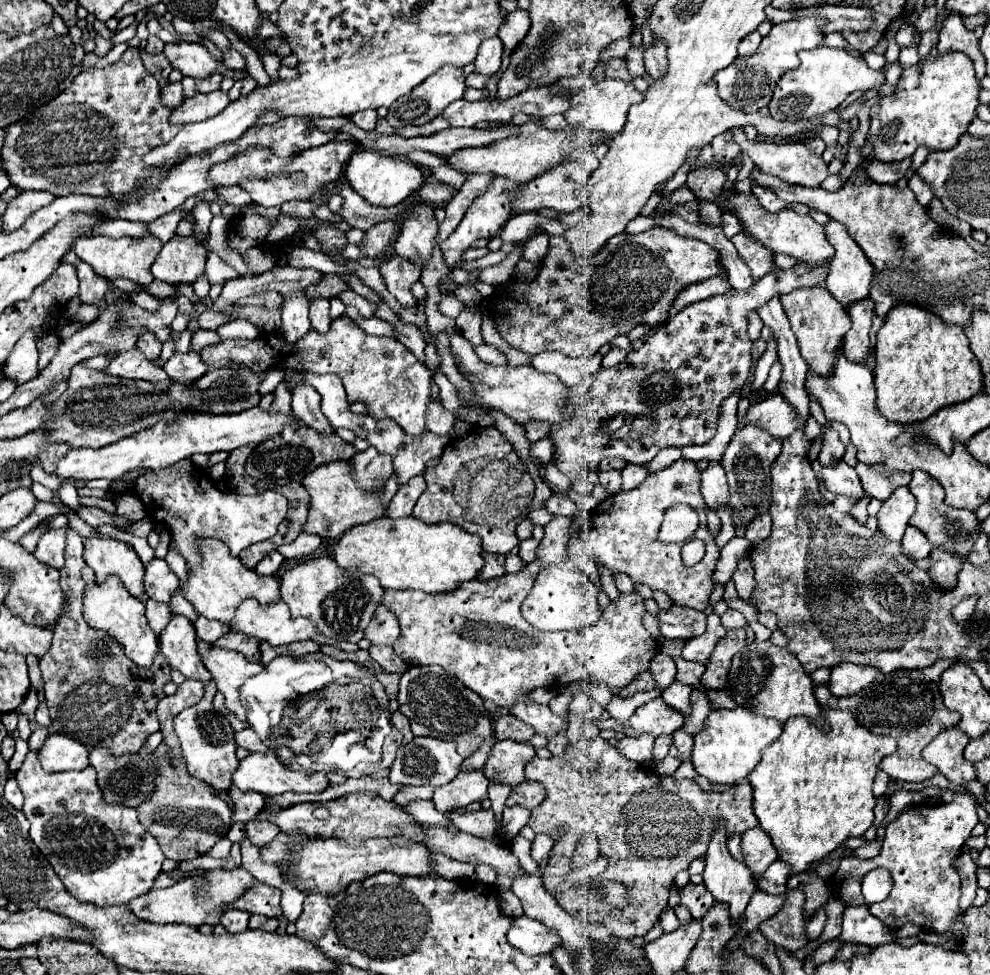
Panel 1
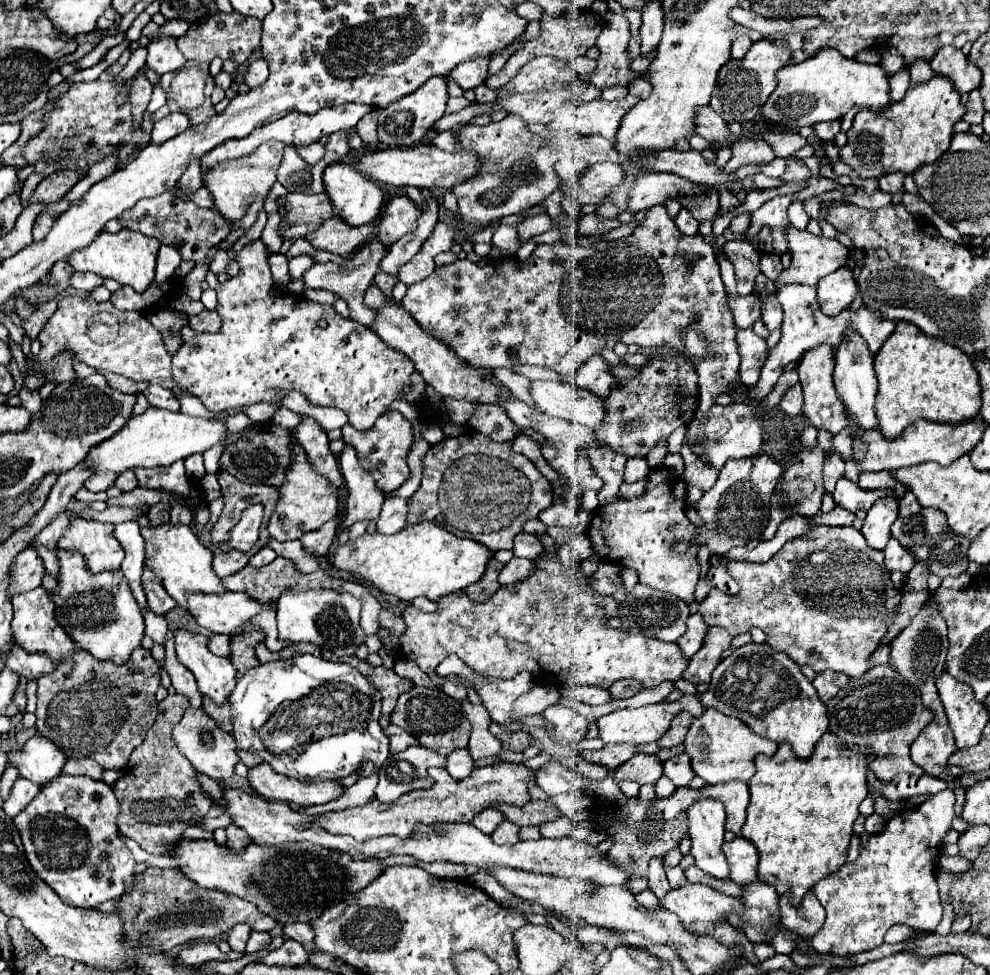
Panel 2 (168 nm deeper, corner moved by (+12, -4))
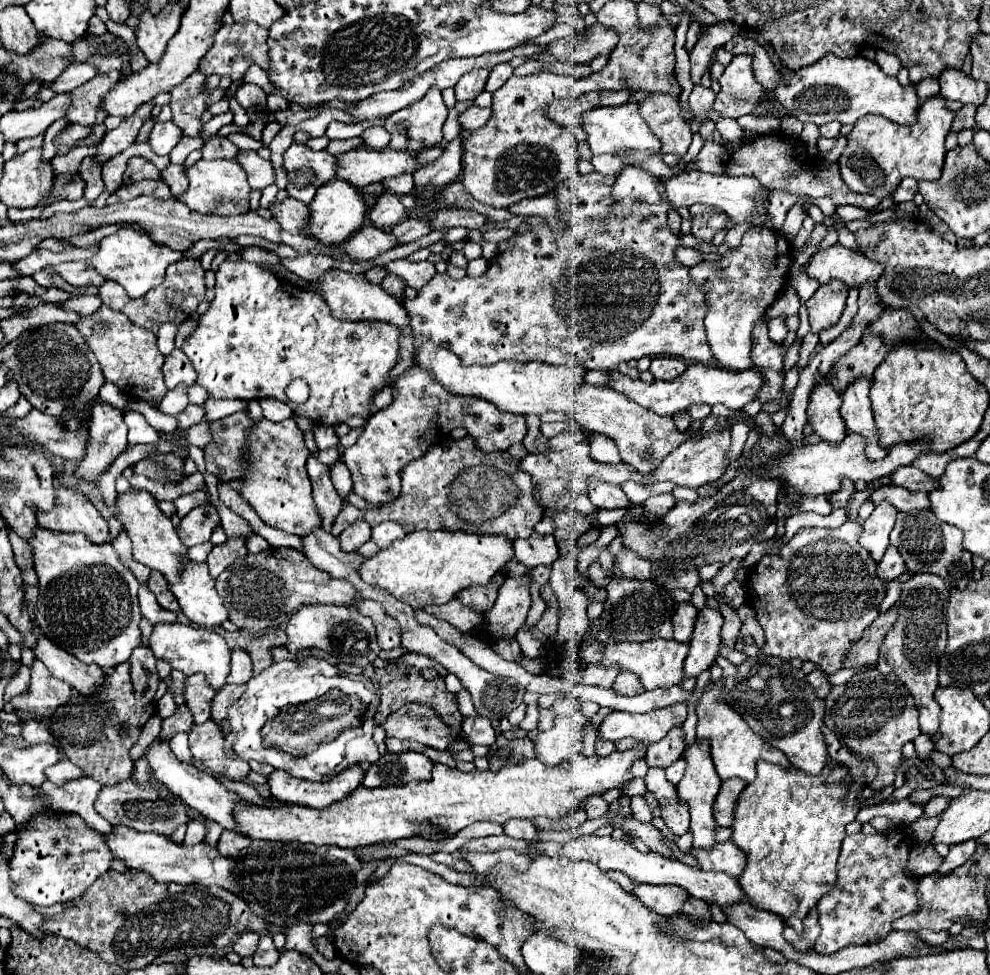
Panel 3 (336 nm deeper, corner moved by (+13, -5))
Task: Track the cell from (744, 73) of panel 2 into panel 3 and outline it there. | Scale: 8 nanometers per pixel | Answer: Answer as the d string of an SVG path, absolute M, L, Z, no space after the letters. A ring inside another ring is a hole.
M736 55L720 77L720 91L716 93L714 111L722 117L738 119L756 109L762 95L762 85L752 73L752 57Z

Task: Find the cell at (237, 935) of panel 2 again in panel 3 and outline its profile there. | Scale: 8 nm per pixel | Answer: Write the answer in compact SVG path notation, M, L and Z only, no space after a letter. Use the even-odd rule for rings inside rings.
M242 933L242 937L238 937L238 941L234 943L234 951L240 955L240 957L252 957L256 947L258 947L258 939L260 935L258 933Z

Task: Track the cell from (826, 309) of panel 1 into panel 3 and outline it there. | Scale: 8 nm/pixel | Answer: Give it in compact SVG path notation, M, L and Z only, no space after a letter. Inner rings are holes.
M824 377L818 381L810 395L808 405L808 423L814 427L814 433L830 445L840 445L846 437L846 425L840 415L842 397L826 385Z

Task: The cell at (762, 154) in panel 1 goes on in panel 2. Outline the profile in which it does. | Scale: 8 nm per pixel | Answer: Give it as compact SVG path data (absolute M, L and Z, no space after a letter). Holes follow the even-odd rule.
M709 106L699 108L697 116L695 116L695 124L697 124L697 134L703 136L707 142L713 142L717 146L725 146L727 142L731 142L731 132L727 122Z

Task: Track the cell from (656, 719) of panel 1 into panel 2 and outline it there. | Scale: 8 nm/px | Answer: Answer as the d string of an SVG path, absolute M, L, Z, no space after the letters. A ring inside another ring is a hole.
M683 694L679 700L667 704L667 702L659 702L659 704L649 704L649 706L641 706L637 710L617 710L611 712L603 718L597 720L599 726L599 738L605 744L617 744L617 742L631 742L631 744L649 744L649 742L657 742L667 730L671 720L679 714L679 712L691 712L693 716L701 716L705 712L705 706L699 702L697 696L693 694Z

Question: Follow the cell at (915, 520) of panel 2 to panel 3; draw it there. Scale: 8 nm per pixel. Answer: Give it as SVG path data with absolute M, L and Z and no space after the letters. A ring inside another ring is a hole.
M932 511L898 513L896 525L890 533L890 545L898 549L912 573L934 573L944 579L948 589L966 589L972 579L972 555L962 545L962 531L938 521Z

